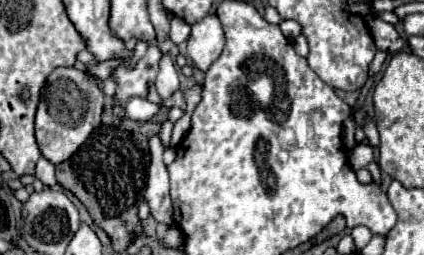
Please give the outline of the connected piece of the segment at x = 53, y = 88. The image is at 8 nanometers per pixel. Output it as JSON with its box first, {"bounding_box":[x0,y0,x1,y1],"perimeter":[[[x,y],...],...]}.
{"bounding_box":[35,67,103,165],"perimeter":[[[57,67],[47,77],[35,115],[35,135],[43,157],[55,165],[71,157],[79,149],[79,145],[83,145],[83,141],[91,135],[91,131],[99,127],[103,101],[103,91],[89,77],[89,73],[77,71],[75,67]]]}

